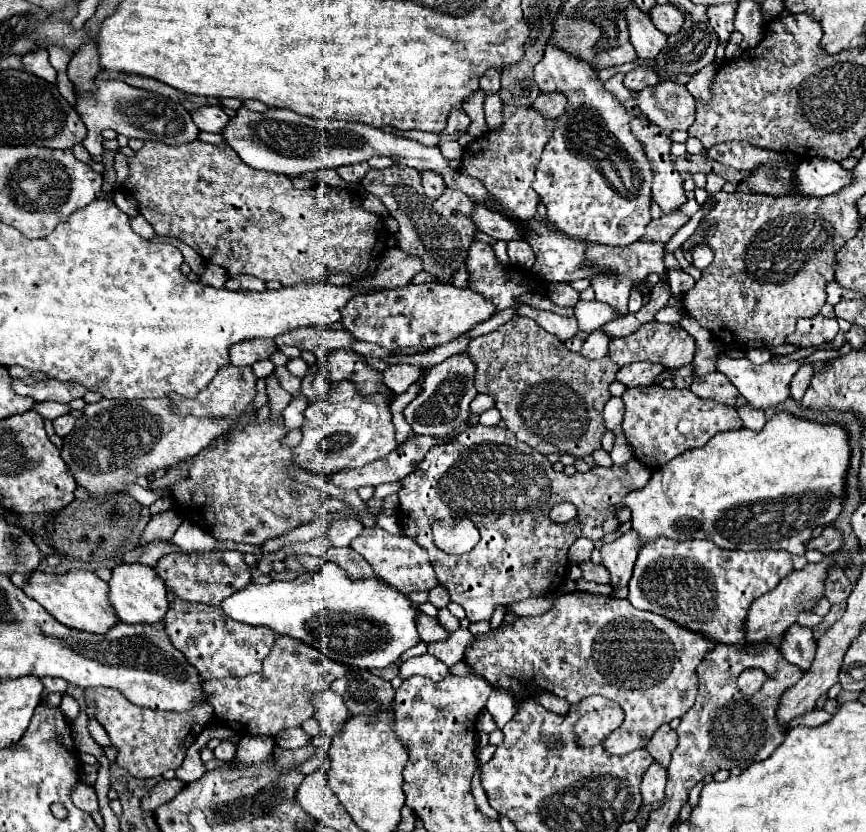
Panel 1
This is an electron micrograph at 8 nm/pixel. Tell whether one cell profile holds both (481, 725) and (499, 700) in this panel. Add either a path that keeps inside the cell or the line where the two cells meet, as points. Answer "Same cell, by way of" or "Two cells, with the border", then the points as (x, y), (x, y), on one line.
Two cells, with the border (485, 708), (488, 710), (488, 713), (490, 713), (490, 715), (492, 715), (492, 717), (494, 718), (497, 728)

